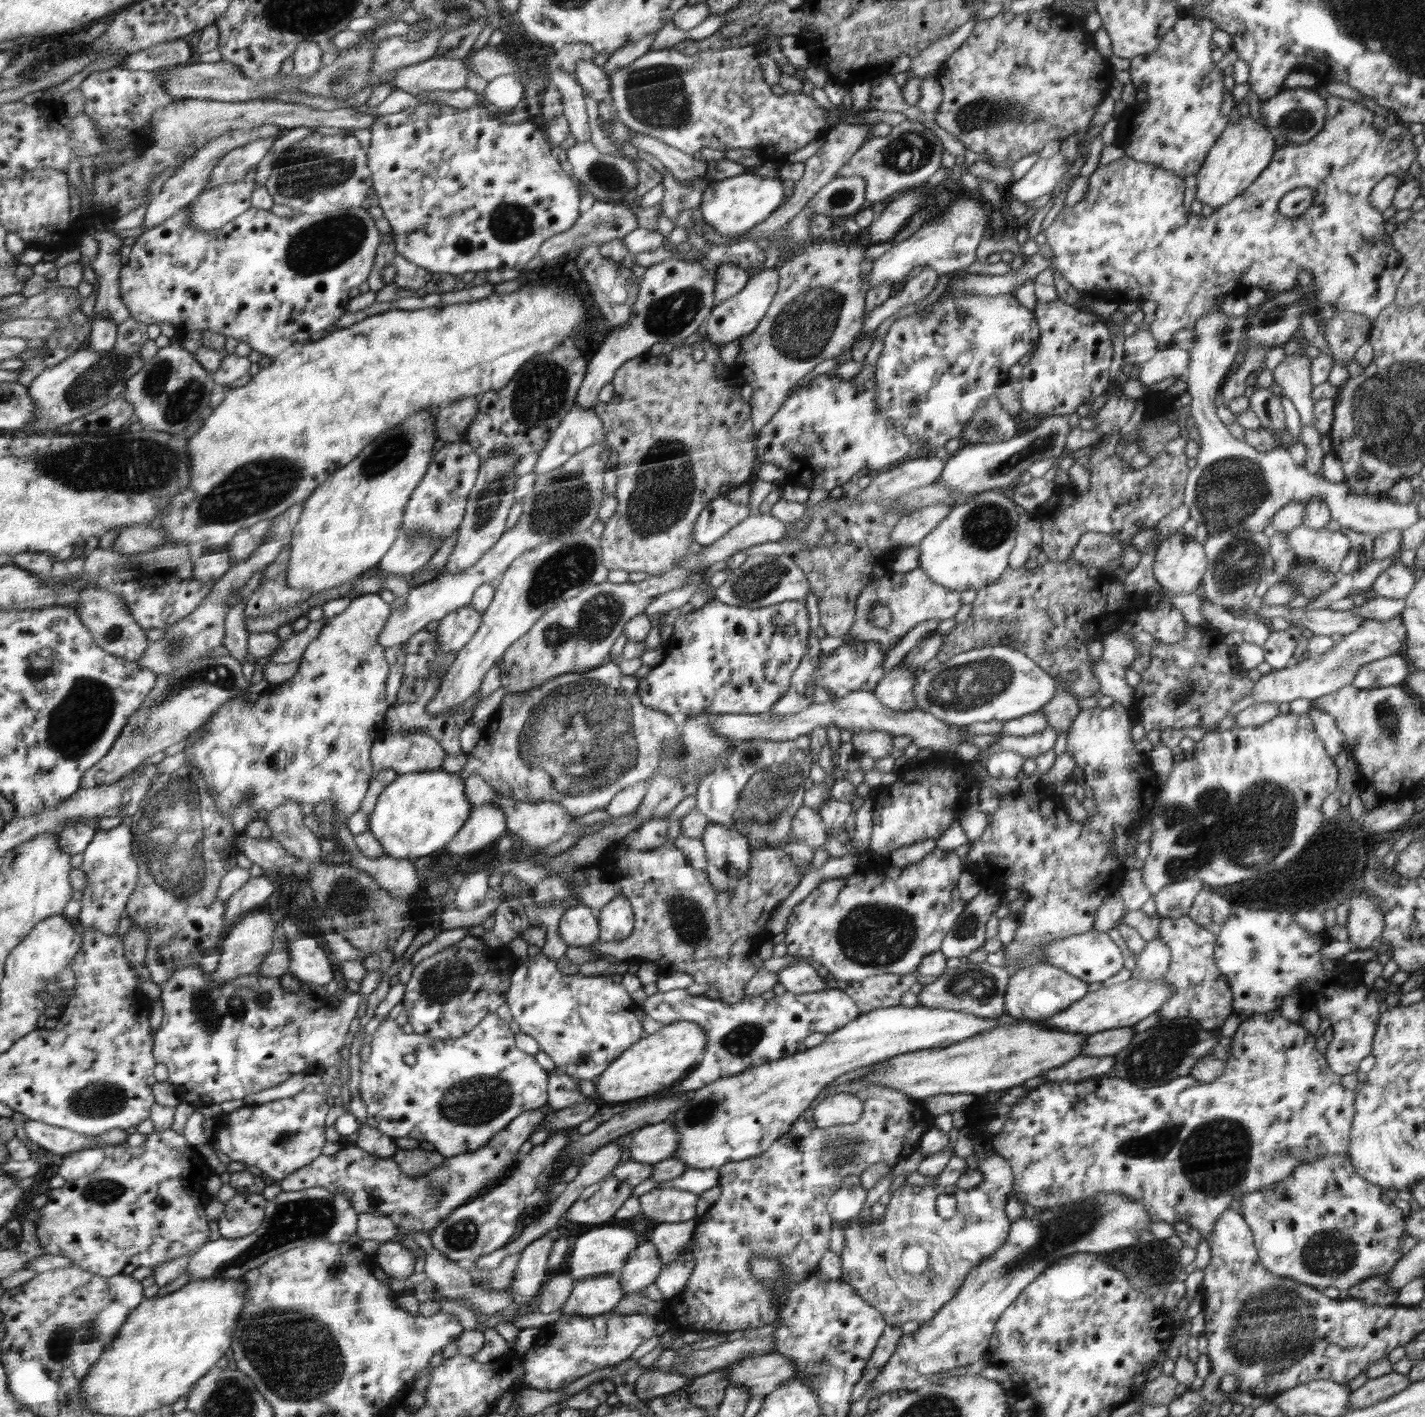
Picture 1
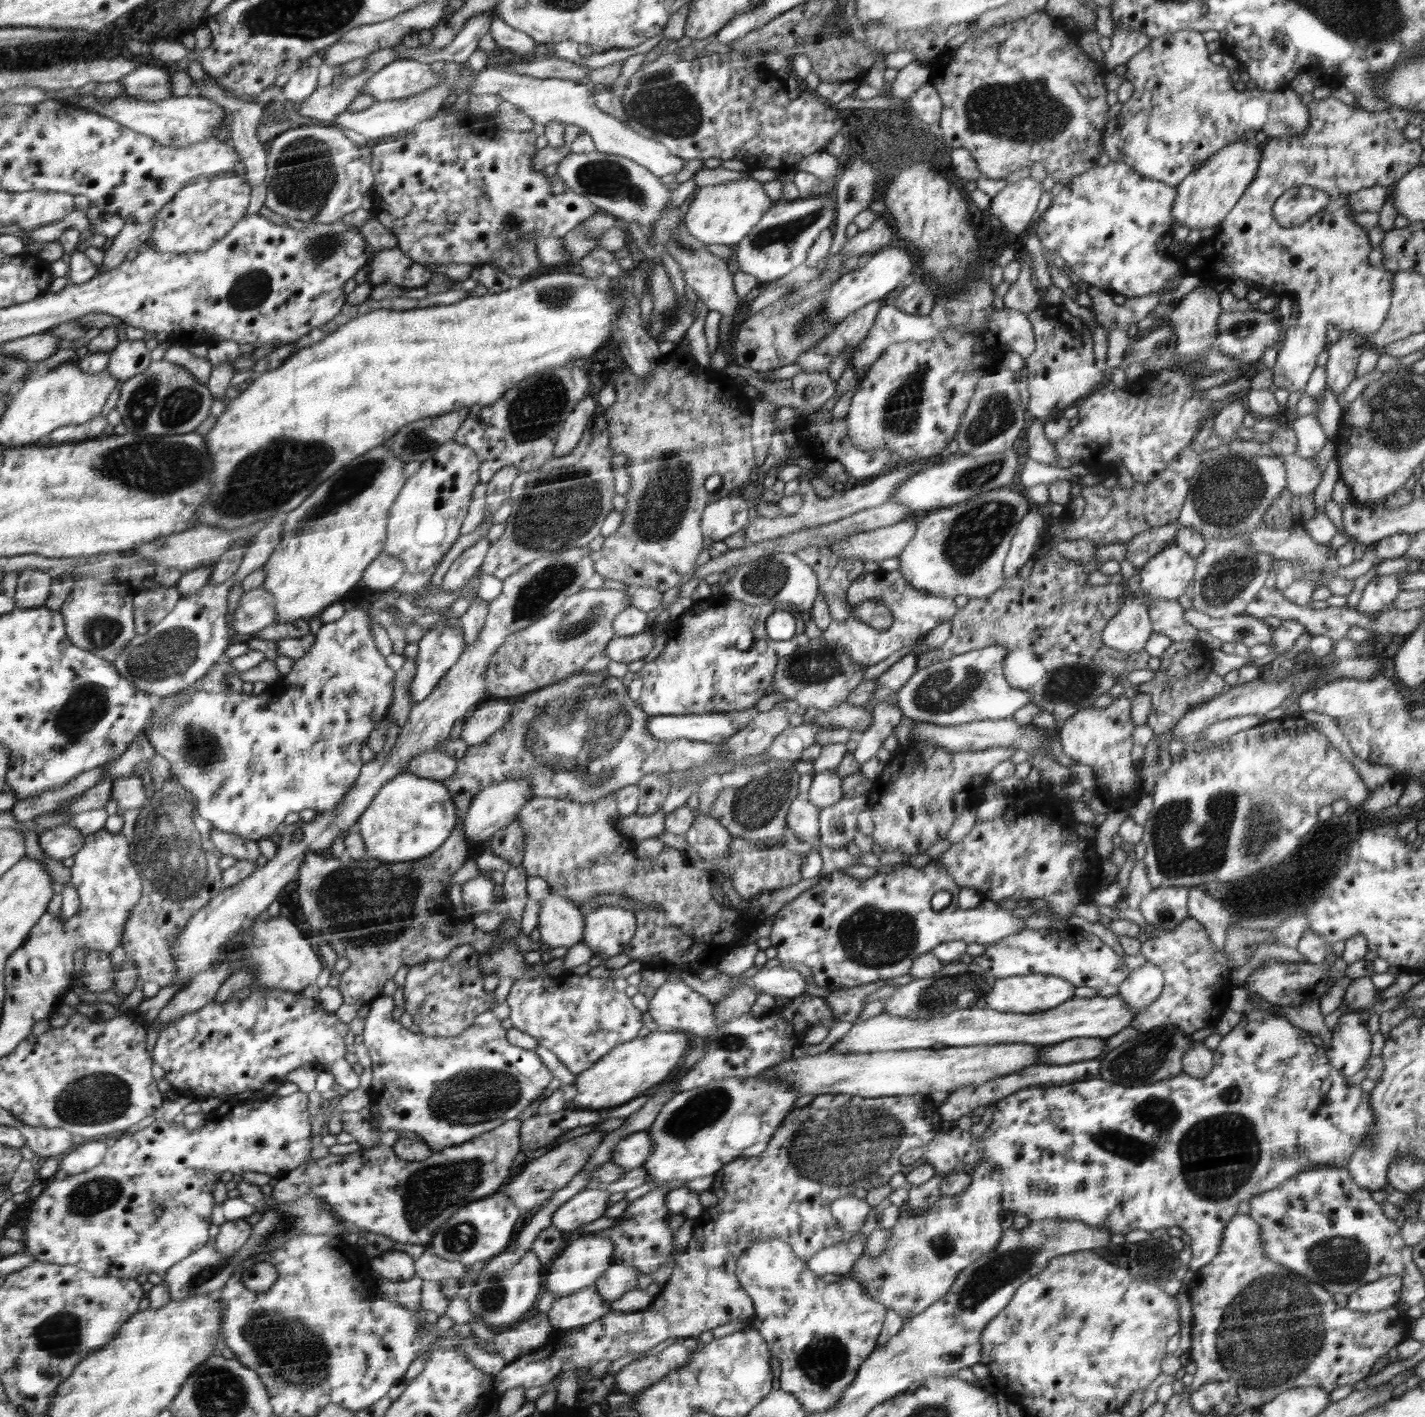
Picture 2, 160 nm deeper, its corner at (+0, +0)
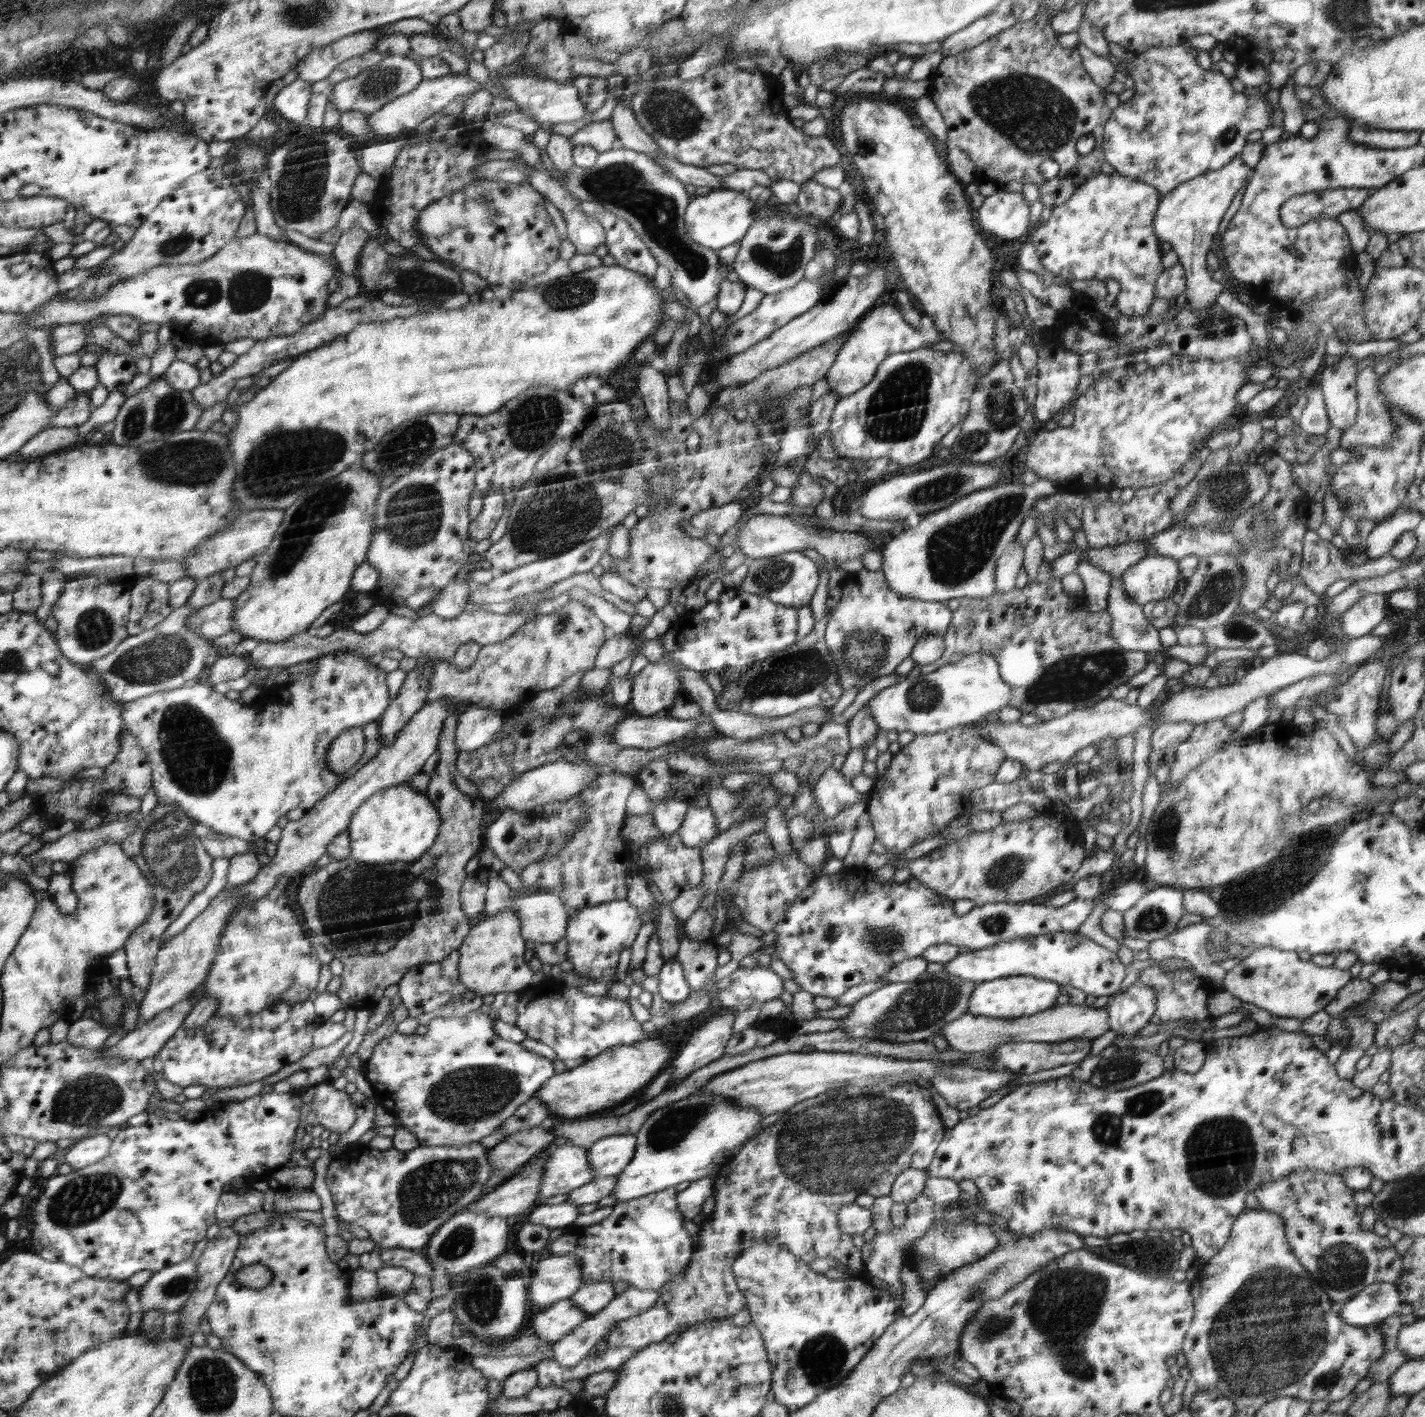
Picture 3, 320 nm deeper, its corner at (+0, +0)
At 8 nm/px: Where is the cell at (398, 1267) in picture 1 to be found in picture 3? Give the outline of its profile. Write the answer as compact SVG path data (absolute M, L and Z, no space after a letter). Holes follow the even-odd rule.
M385 1265L377 1274L377 1285L381 1299L391 1296L404 1298L407 1290L412 1287L414 1273L402 1266Z

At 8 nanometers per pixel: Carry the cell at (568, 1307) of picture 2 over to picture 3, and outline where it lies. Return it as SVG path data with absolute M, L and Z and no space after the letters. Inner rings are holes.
M568 1297L543 1308L529 1324L542 1342L553 1344L570 1334L587 1318L588 1314Z

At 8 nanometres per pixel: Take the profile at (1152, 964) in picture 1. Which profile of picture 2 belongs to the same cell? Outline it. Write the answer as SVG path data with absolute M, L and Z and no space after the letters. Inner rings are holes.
M1146 961L1144 966L1132 970L1119 984L1119 997L1129 1008L1135 1008L1138 1013L1146 1010L1155 1001L1163 989L1162 969Z

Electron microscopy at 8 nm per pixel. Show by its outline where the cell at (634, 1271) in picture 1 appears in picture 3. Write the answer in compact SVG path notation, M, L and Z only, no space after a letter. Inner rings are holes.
M590 1282L578 1288L571 1296L574 1304L577 1304L588 1316L600 1312L616 1296L613 1282Z

